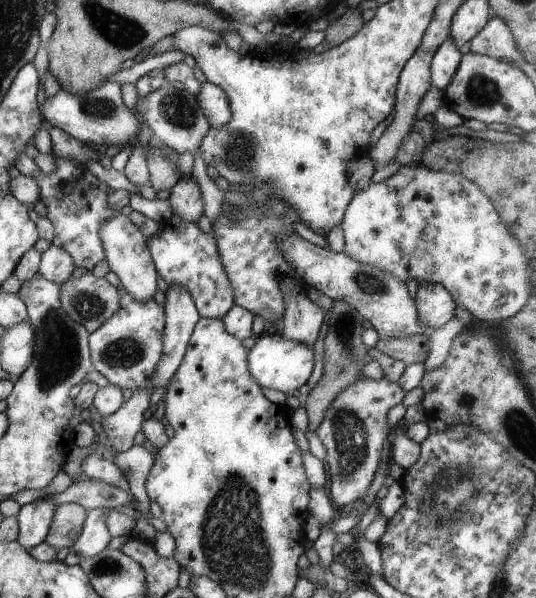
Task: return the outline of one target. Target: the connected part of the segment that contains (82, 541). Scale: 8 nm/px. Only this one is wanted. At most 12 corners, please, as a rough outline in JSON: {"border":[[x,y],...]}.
{"border":[[86,511],[83,527],[68,547],[63,563],[73,566],[83,557],[103,551],[112,537],[105,511]]}

